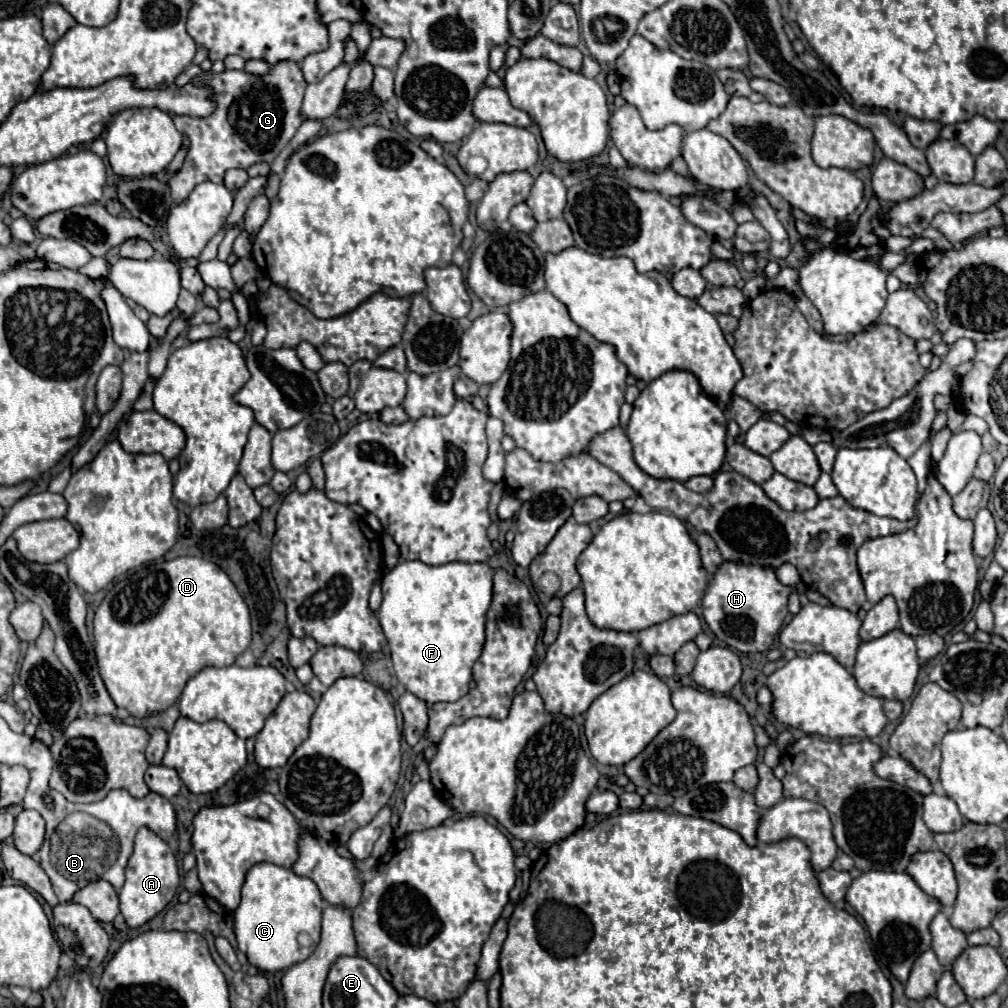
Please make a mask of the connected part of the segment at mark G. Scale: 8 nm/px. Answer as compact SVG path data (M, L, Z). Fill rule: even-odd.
M278 61L268 75L256 77L244 71L222 71L192 79L196 85L212 87L218 109L210 117L174 117L174 125L190 139L184 165L170 179L174 205L184 201L188 193L204 181L222 183L224 173L232 167L248 169L254 163L272 163L288 145L302 125L300 105L306 89L302 69L294 61Z

